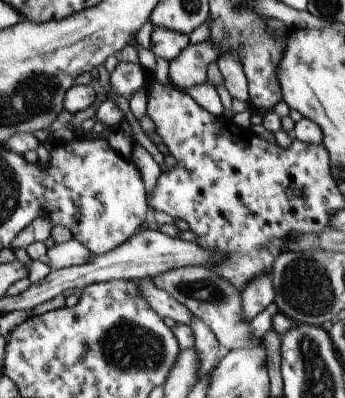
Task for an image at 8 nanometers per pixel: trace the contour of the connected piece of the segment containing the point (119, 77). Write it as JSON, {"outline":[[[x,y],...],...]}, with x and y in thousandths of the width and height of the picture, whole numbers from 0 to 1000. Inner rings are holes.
{"outline":[[[345,151],[316,198],[325,229],[377,251],[388,234],[423,224],[432,186],[406,158]]]}

